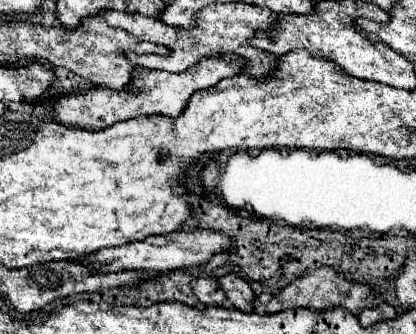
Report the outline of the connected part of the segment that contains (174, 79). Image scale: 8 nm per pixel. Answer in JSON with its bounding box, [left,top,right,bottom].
[34,55,242,131]

